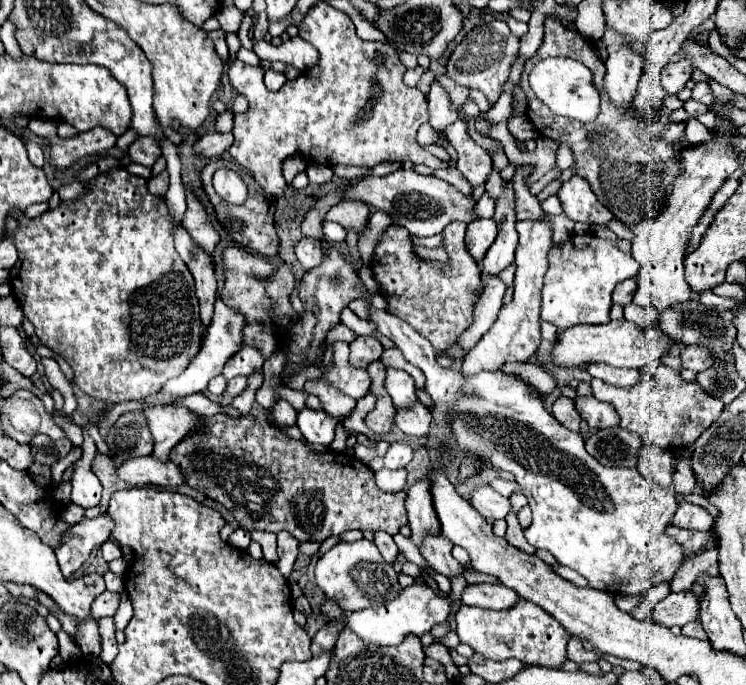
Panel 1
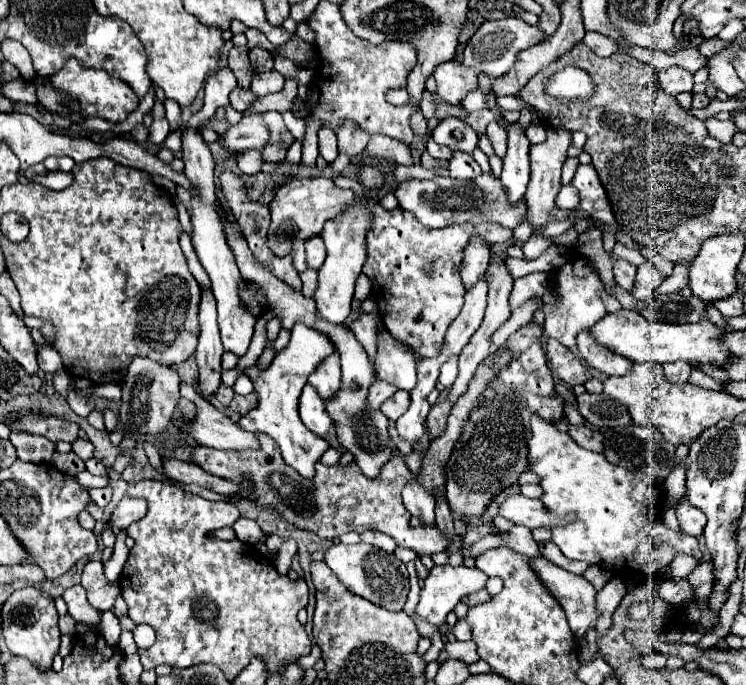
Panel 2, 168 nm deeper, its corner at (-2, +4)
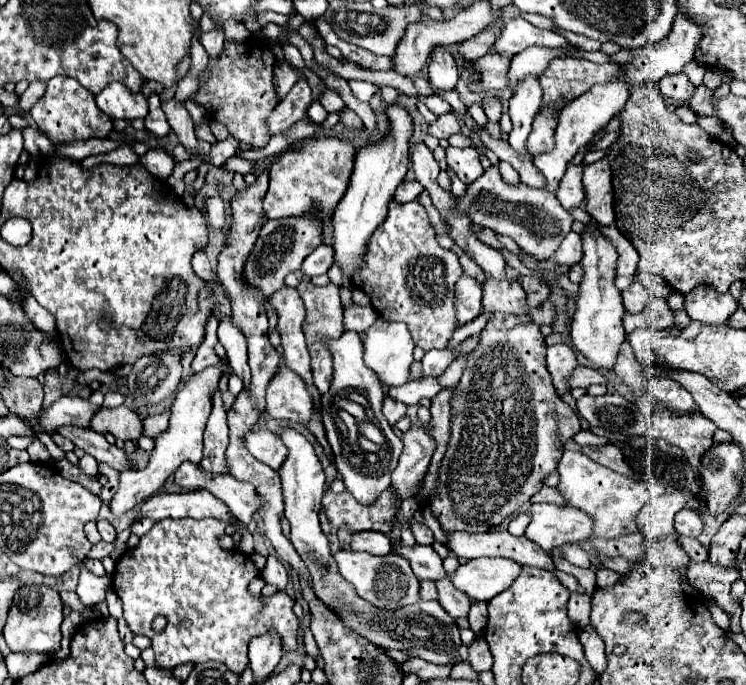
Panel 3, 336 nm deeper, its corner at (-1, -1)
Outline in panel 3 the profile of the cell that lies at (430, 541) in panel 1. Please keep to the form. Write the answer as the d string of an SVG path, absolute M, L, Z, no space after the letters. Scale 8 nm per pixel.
M419 407L417 423L403 433L403 453L399 465L393 471L393 485L403 495L409 497L409 487L413 487L427 471L427 461L431 461L431 433L427 433L427 421L431 421L431 411Z

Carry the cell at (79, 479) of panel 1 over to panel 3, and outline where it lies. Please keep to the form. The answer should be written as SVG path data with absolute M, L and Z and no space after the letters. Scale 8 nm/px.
M97 521L97 529L99 529L103 541L107 541L107 543L113 543L115 541L117 533L115 533L115 529L113 529L113 525L109 521Z

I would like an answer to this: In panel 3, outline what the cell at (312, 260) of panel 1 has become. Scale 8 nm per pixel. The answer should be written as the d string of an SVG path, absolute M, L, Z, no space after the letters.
M319 245L311 255L305 257L303 265L301 265L301 273L305 277L315 277L315 275L323 275L329 271L329 267L333 265L333 253L331 253L331 245Z

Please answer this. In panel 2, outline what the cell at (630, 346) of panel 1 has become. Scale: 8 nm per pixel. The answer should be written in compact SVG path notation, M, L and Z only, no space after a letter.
M618 310L614 314L606 314L600 322L590 328L590 336L604 348L612 350L618 356L624 356L632 362L676 362L686 360L690 364L698 362L726 362L728 350L718 344L722 330L708 320L700 320L696 324L666 324L666 322L648 322L642 314L632 310Z

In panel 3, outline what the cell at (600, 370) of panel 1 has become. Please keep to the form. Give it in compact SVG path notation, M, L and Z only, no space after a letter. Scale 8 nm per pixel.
M595 223L585 227L581 241L583 241L583 259L579 261L579 265L583 269L583 279L579 283L579 293L575 297L577 309L571 325L571 339L573 347L579 353L583 353L595 367L611 369L619 353L619 347L625 339L625 329L623 329L625 307L621 301L621 293L615 287L617 253L615 245L611 245L611 241L607 241L599 233L599 227Z

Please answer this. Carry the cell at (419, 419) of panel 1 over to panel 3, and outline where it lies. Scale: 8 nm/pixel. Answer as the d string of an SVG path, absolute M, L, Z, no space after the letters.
M385 397L383 399L383 415L385 415L385 419L391 423L391 425L395 425L403 415L405 415L405 405L401 403L401 401L395 401L395 399L391 399L391 397Z

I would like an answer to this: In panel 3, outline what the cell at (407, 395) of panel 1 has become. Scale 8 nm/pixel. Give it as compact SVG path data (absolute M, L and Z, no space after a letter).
M377 317L375 325L365 331L363 349L365 365L371 367L383 383L397 387L409 381L409 365L413 363L415 345L407 325Z

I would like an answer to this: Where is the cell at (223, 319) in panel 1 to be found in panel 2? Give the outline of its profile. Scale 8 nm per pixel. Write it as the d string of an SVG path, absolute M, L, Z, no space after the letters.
M182 130L182 154L184 154L184 174L188 176L190 184L194 186L192 192L192 208L190 208L190 220L192 220L192 244L194 250L204 266L204 270L208 272L210 280L212 280L212 292L216 296L218 302L218 326L220 326L220 334L222 334L222 344L224 350L234 352L238 356L244 356L248 346L250 346L250 338L254 334L254 326L256 326L256 318L252 316L252 312L248 312L246 304L240 300L240 292L244 290L244 282L240 276L240 270L236 268L236 260L232 250L228 248L228 240L224 236L224 228L222 228L222 220L218 214L218 206L216 206L216 188L214 188L214 158L208 150L208 144L202 140L202 136L194 130Z

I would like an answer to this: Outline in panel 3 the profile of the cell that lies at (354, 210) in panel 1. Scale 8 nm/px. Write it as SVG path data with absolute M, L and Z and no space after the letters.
M391 199L387 219L371 235L363 269L355 273L353 287L371 297L373 309L383 319L403 321L417 347L423 351L443 349L457 329L453 295L463 269L453 251L439 247L425 207L419 201L409 201L407 205L397 203Z

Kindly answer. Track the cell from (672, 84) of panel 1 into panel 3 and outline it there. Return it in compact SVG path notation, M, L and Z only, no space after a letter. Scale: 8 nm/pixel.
M685 73L661 79L659 89L661 89L661 93L665 97L669 97L669 99L673 99L677 103L687 103L695 93L695 85L689 81L689 77Z

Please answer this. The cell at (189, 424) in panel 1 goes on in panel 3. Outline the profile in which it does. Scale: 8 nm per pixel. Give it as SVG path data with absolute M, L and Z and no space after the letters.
M251 431L245 437L247 449L249 453L259 459L261 463L269 465L271 469L279 469L283 465L283 461L287 459L287 447L283 445L283 441L279 441L279 437L271 431Z

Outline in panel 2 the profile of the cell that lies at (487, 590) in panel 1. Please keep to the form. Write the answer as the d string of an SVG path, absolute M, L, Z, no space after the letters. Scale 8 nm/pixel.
M482 588L480 592L474 592L474 594L468 594L466 598L464 598L464 602L468 604L468 606L478 606L478 604L484 604L484 602L488 602L492 596L490 596L490 592L486 590L486 588Z

